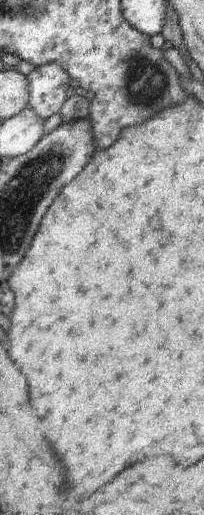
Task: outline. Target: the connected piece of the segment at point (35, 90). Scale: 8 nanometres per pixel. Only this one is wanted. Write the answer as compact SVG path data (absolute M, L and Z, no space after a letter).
M46 63L35 67L25 77L30 91L28 107L32 107L36 115L47 120L64 107L71 78L58 63Z

